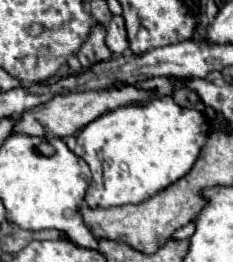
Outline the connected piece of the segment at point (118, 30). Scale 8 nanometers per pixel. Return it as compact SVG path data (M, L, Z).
M113 16L113 20L109 22L105 44L113 54L123 54L129 48L127 32L125 32L125 24L123 24L121 16Z

